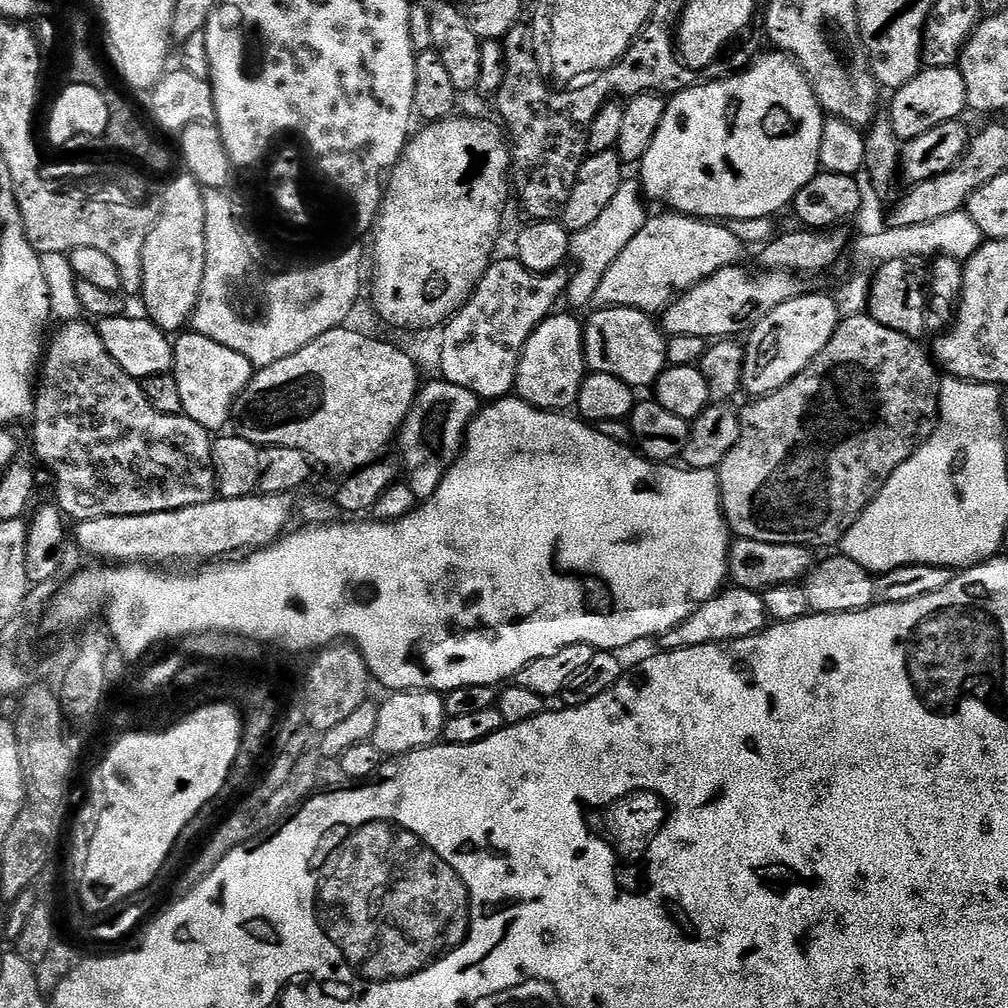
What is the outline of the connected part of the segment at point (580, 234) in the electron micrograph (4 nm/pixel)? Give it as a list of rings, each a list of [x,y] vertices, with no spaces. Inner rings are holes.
[[[625,179],[618,186],[618,194],[610,201],[610,206],[602,210],[602,214],[586,230],[578,230],[571,233],[568,241],[568,254],[571,263],[576,263],[576,269],[571,269],[566,293],[567,307],[572,310],[576,308],[588,308],[594,298],[594,290],[602,283],[602,278],[610,266],[614,266],[614,258],[630,246],[630,238],[642,230],[642,226],[650,219],[650,212],[644,209],[646,205],[642,189],[635,179]]]

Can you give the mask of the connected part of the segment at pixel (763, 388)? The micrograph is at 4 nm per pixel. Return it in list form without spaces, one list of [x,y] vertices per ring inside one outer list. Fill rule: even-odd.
[[[805,294],[794,298],[790,302],[782,302],[782,306],[778,306],[773,312],[761,318],[747,337],[744,344],[742,388],[745,393],[749,392],[749,397],[759,398],[766,396],[769,392],[776,392],[782,386],[786,386],[824,349],[826,342],[830,342],[830,338],[842,317],[831,295],[812,295]]]

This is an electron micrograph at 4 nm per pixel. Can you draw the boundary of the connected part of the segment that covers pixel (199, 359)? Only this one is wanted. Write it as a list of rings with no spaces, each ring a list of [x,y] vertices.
[[[191,330],[181,331],[175,337],[172,346],[172,372],[182,394],[183,415],[209,430],[229,423],[236,397],[254,375],[252,363],[242,358],[242,354],[237,354],[226,346],[218,346],[218,342],[210,342],[210,338]]]

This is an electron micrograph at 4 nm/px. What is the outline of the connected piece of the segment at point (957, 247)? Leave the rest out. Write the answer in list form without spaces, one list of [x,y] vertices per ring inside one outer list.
[[[961,210],[954,214],[946,214],[946,218],[938,218],[934,222],[915,224],[905,228],[885,227],[885,232],[868,232],[851,241],[850,256],[861,264],[861,269],[875,270],[880,265],[890,262],[894,258],[921,258],[920,256],[935,257],[937,254],[958,258],[962,262],[972,256],[980,248],[982,237],[978,226],[968,217],[967,211]]]

